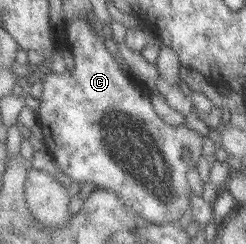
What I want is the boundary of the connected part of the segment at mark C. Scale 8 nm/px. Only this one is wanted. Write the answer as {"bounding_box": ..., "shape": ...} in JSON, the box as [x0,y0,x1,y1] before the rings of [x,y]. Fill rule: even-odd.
{"bounding_box":[35,18,201,224],"shape":[[[81,18],[65,22],[62,43],[73,57],[73,68],[55,76],[43,74],[35,113],[44,135],[43,142],[49,147],[55,164],[72,182],[114,192],[123,206],[149,224],[179,222],[182,214],[189,211],[186,172],[195,167],[201,154],[201,136],[189,130],[186,124],[175,127],[156,116],[149,103],[150,91],[121,72],[115,57],[104,48],[102,38],[95,34],[89,22]],[[181,150],[187,150],[189,156],[183,157]]]}

